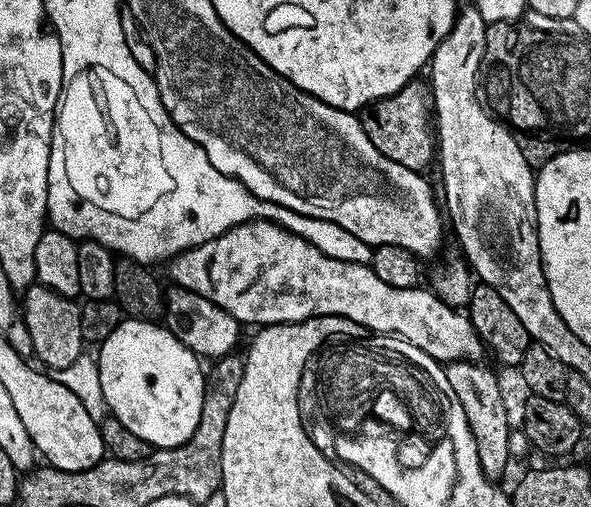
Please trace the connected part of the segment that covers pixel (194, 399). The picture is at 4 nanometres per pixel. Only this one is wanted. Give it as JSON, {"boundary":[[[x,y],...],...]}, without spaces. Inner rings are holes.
{"boundary":[[[136,319],[122,320],[119,327],[115,327],[115,331],[111,331],[111,335],[107,335],[107,339],[100,342],[97,353],[97,381],[101,384],[101,397],[105,400],[108,412],[115,419],[119,419],[119,423],[123,423],[123,427],[127,427],[127,431],[132,431],[134,435],[139,435],[139,439],[143,439],[150,447],[158,449],[173,449],[176,445],[181,445],[187,439],[191,439],[191,435],[195,431],[195,427],[201,418],[201,408],[203,407],[203,395],[205,394],[206,374],[201,373],[202,362],[196,353],[193,353],[183,343],[179,343],[179,339],[175,339],[175,335],[168,327],[161,323],[152,321],[139,321]]]}

